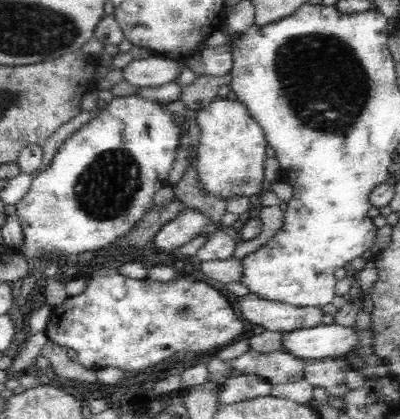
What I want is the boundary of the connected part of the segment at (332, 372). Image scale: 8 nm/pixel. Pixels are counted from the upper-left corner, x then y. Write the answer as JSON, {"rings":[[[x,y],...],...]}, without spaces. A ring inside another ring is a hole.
{"rings":[[[339,356],[318,359],[304,368],[304,379],[313,387],[325,388],[329,394],[343,398],[349,391],[345,384],[349,367],[345,361],[346,358]]]}

